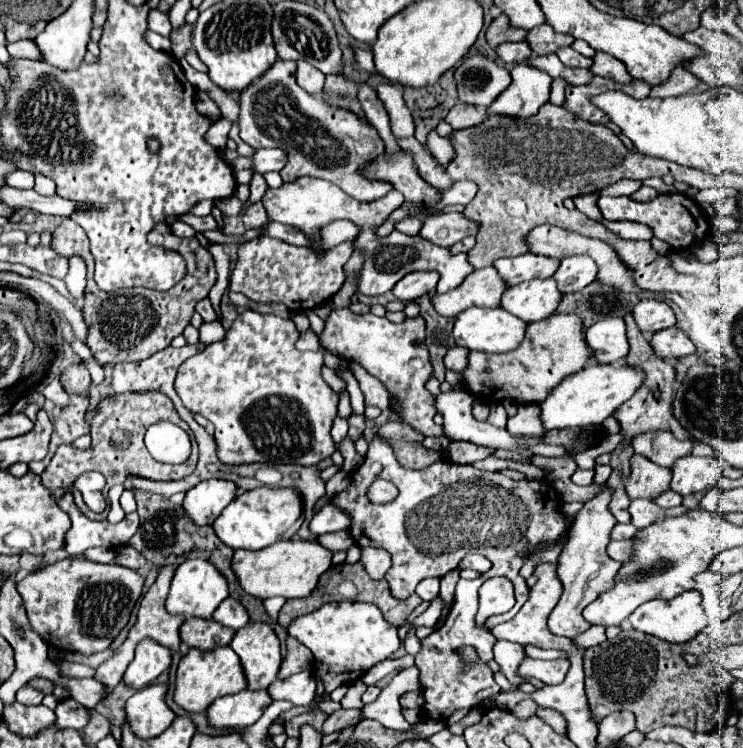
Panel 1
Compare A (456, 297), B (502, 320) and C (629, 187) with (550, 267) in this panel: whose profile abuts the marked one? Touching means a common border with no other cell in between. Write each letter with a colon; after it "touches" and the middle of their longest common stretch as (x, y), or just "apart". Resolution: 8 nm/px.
A: touches (499, 275)
B: apart
C: apart

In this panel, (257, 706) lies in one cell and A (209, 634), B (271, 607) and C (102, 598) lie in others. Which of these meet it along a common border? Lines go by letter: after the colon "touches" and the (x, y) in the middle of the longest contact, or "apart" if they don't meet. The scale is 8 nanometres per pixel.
A: apart
B: apart
C: apart

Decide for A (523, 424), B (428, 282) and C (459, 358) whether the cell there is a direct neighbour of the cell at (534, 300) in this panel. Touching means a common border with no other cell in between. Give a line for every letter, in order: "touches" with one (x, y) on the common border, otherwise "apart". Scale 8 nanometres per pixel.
A: apart
B: apart
C: apart

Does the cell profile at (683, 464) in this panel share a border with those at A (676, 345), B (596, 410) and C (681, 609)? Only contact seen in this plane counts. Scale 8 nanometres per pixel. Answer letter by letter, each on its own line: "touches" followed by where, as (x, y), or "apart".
A: apart
B: apart
C: apart

